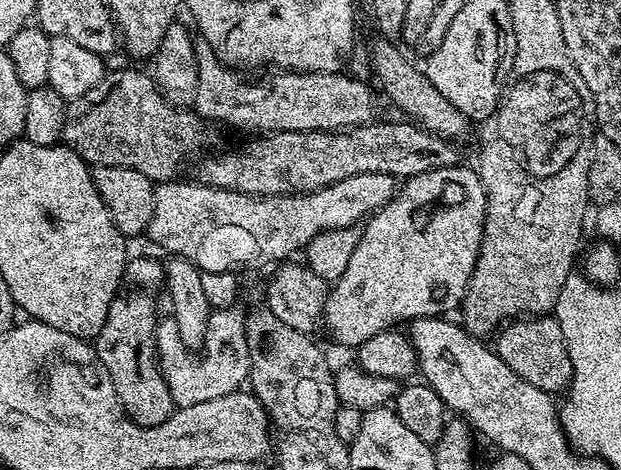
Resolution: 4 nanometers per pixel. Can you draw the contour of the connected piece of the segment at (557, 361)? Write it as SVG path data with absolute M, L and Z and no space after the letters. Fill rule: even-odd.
M552 315L534 316L510 320L496 333L495 350L523 382L539 386L539 390L550 394L564 393L573 382L573 367L567 354L567 342L563 330Z

